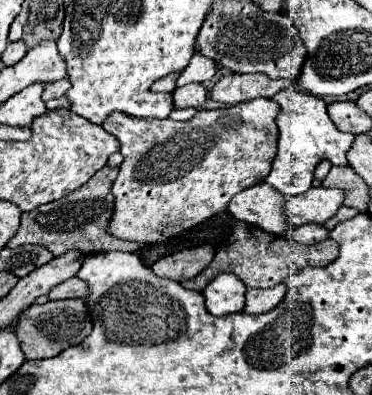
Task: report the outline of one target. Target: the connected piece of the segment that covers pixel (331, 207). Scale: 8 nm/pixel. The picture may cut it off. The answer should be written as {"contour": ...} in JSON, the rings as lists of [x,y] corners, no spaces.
{"contour":[[[311,187],[303,195],[287,197],[285,213],[289,225],[305,225],[305,223],[323,225],[327,219],[331,219],[337,213],[341,205],[343,205],[341,189]]]}

